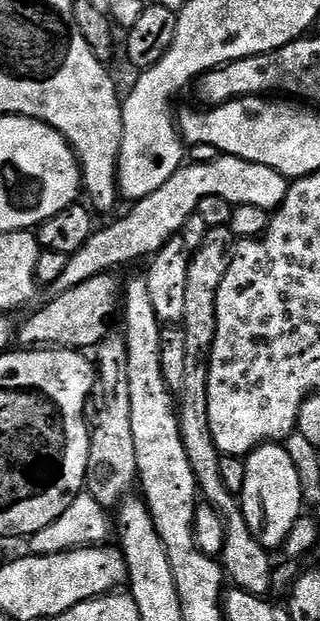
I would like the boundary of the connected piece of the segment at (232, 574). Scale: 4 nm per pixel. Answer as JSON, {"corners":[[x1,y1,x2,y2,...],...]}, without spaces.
{"corners":[[228,227,209,228,206,242,202,242,199,250,190,256,190,274,186,278,186,314,182,321,186,334,186,378,182,378,182,386,178,389,178,426,186,458,190,458,190,470,194,470,199,495,207,504,214,506,214,510,218,510,226,526,226,546,222,546,222,554,218,557,224,565,225,577,244,592,267,597,273,591,273,553,264,548,262,542,254,538,250,526,246,526,237,493,226,490,220,465,222,453,214,442,214,434,210,434,210,362,214,338,218,334,218,286,222,286,222,278,226,278,226,270,230,270,236,241,236,235]]}

